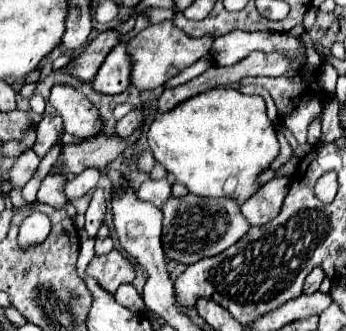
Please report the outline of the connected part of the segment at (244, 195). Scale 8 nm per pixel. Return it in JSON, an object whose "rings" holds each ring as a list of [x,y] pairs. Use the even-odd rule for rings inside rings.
{"rings":[[[217,87],[191,97],[175,109],[155,115],[147,131],[149,147],[159,161],[189,193],[199,197],[231,197],[243,205],[261,187],[259,175],[279,155],[277,131],[265,113],[259,95],[243,95],[231,87]]]}

